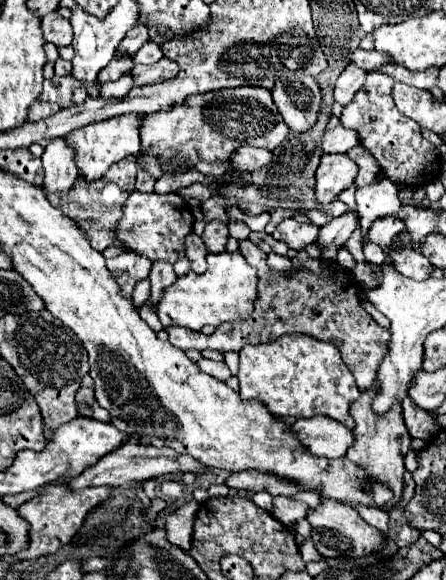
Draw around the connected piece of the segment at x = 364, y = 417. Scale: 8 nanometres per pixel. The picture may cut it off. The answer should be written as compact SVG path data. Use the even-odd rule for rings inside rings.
M377 384L365 392L361 392L361 398L359 402L353 402L351 404L351 416L355 418L355 428L353 428L353 434L355 434L355 442L353 446L347 450L347 456L351 462L355 462L361 470L365 470L367 474L367 486L363 490L371 490L371 484L375 482L383 482L389 486L389 490L393 492L393 498L389 502L385 502L383 506L379 506L381 510L385 512L391 512L391 508L395 508L399 502L401 502L401 494L403 494L403 472L405 472L405 466L403 466L403 458L405 454L409 452L409 444L411 444L411 436L403 424L403 416L401 416L401 406L395 404L387 414L379 416L371 410L371 400L375 396L375 390L377 390Z

